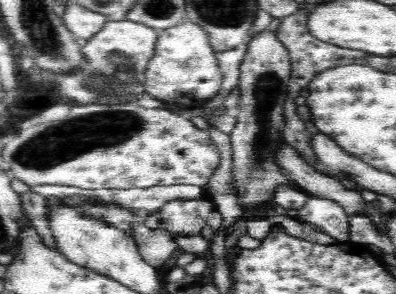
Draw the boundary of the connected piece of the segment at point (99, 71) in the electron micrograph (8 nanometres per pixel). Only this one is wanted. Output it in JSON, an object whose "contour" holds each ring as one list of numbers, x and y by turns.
{"contour":[[107,21,101,31,93,35,86,41,86,45,81,48,84,55,84,64,81,69,85,71,71,71,63,75,67,81,59,87,63,95,67,95,73,104,101,104,101,105,121,105,121,103,137,102,137,97,145,93,145,77,149,60,155,53,155,47,159,38,159,31,133,21]]}

